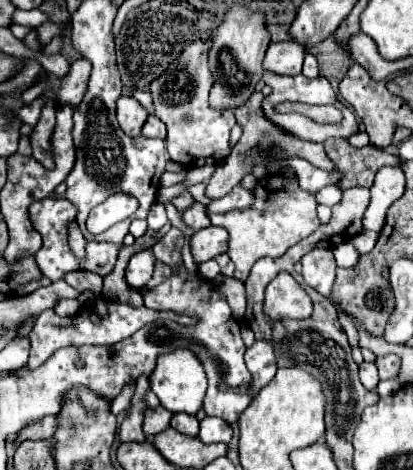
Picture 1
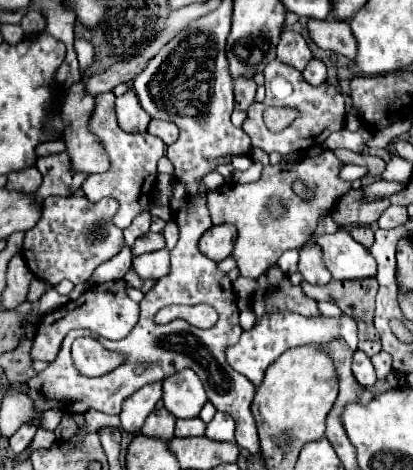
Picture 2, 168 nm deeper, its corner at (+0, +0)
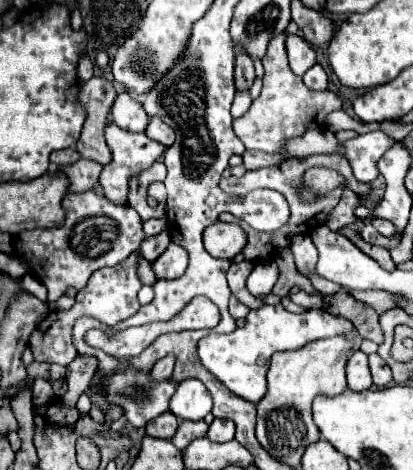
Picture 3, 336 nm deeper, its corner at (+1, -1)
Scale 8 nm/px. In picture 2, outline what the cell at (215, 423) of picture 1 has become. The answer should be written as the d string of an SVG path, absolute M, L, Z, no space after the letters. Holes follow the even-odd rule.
M215 413L213 421L207 423L207 433L205 437L215 439L215 441L233 441L235 433L235 421L227 413Z

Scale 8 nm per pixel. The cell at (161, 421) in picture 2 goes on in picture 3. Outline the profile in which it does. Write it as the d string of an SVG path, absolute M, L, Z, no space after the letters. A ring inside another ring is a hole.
M164 412L146 424L146 434L152 438L172 438L178 428L178 420L172 412Z

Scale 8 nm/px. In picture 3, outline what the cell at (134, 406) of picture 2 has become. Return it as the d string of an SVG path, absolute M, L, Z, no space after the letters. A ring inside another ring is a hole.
M166 356L162 360L158 360L152 368L152 380L156 382L162 382L162 380L170 380L172 376L172 368L174 368L174 356Z

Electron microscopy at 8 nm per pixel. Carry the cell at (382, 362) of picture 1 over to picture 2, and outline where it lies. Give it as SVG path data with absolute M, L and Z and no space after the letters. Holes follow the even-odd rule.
M381 351L381 353L373 355L373 357L371 357L371 361L373 361L373 367L375 367L377 379L379 379L379 381L387 379L387 375L391 373L391 357L389 357L389 353Z

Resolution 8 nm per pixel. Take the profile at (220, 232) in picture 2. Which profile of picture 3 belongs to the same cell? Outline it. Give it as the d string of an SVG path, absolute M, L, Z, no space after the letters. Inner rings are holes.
M214 222L204 230L204 248L214 258L232 260L236 254L242 252L244 246L246 246L246 234L236 224Z

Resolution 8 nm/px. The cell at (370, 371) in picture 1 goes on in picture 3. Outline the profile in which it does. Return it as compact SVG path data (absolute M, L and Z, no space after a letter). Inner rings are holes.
M356 350L348 364L346 364L346 374L348 374L348 388L350 390L368 390L372 388L372 376L368 370L368 356L362 350Z

